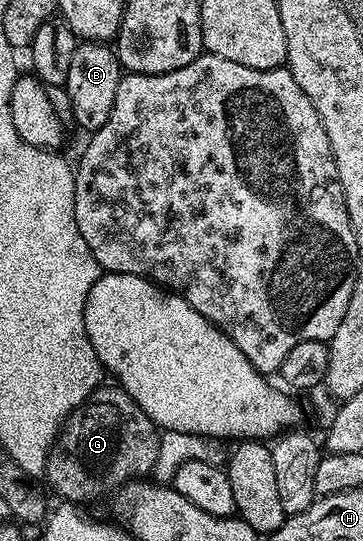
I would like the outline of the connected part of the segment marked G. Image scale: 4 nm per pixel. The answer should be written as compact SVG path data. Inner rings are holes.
M105 383L65 420L49 453L43 477L48 488L52 492L54 489L66 502L93 501L104 493L112 494L118 487L134 479L152 474L159 455L160 442L161 433L157 425L143 412L139 403L135 403L135 399L131 399L131 395L127 395L116 384Z

